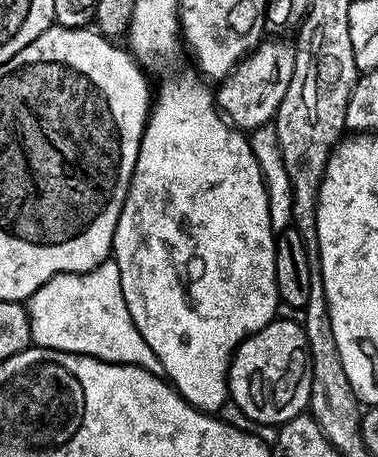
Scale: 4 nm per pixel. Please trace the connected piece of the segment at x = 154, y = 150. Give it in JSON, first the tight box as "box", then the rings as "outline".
{"box":[111,73,278,412],"outline":[[[195,73],[192,74],[182,75],[177,82],[168,78],[161,84],[157,94],[155,91],[148,122],[144,126],[144,135],[138,148],[138,160],[134,164],[132,183],[126,192],[122,212],[118,216],[111,257],[120,269],[120,283],[122,284],[122,296],[126,300],[126,308],[130,308],[130,316],[134,320],[138,332],[142,332],[142,340],[146,340],[146,344],[150,344],[150,352],[154,352],[154,356],[158,356],[164,369],[163,377],[197,410],[216,412],[230,398],[228,369],[232,366],[232,355],[236,353],[240,343],[245,342],[251,334],[256,334],[262,328],[266,328],[277,317],[278,295],[276,293],[276,273],[274,272],[276,234],[271,228],[270,208],[263,172],[260,171],[249,139],[235,126],[229,124],[224,115],[220,113],[217,99],[208,91],[209,83],[201,80]]]}

